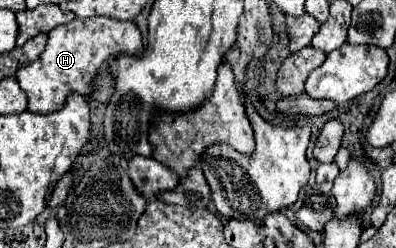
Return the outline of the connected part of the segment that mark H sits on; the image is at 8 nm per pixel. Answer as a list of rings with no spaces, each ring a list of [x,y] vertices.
[[[104,16],[86,20],[76,18],[48,32],[46,50],[40,54],[36,62],[20,68],[16,72],[16,80],[28,96],[28,110],[34,114],[50,114],[62,108],[70,92],[88,96],[92,90],[92,78],[104,62],[120,54],[140,54],[142,50],[142,34],[134,22],[120,22]]]

